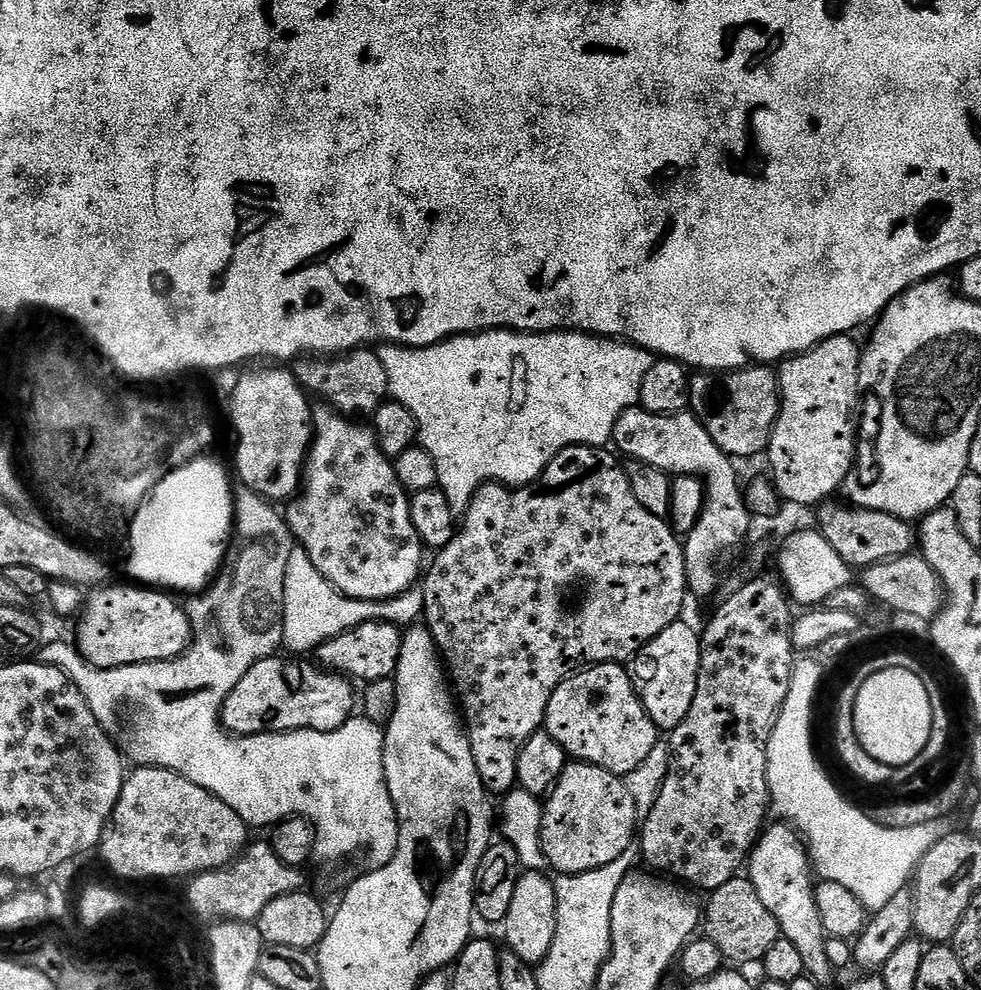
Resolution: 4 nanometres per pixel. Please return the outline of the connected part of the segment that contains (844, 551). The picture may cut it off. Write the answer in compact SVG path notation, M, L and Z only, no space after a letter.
M836 502L819 505L818 530L824 535L826 542L834 546L838 558L845 560L853 570L863 570L899 556L909 555L917 547L918 536L909 521L878 510L849 506L847 503L832 503Z

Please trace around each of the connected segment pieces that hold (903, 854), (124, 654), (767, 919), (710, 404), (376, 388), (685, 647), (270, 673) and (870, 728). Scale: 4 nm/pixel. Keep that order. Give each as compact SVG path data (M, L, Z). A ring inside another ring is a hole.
M812 658L797 659L792 669L790 694L786 694L784 709L768 743L770 808L806 839L815 873L823 880L846 887L873 914L909 885L926 853L942 838L952 836L958 824L951 815L925 825L882 827L868 817L863 807L848 804L812 749L812 707L820 688L820 668L808 659Z
M101 586L85 599L79 613L80 625L76 628L74 643L80 653L94 666L99 668L117 668L146 662L162 662L178 658L192 642L190 618L184 613L181 601L175 595L164 590L153 590L148 586L134 588L112 588Z
M737 878L726 882L726 886L718 886L717 889L714 889L710 892L708 904L706 900L706 907L702 912L702 932L703 935L710 941L714 942L714 946L718 946L718 950L722 950L725 961L731 962L732 960L736 964L752 964L755 962L763 961L763 958L768 951L770 951L770 946L774 946L774 942L781 940L780 927L778 926L778 918L774 918L774 914L770 914L770 910L766 910L766 905L762 903L762 898L758 898L758 890L754 890L751 880L747 878Z
M749 366L723 374L696 374L688 386L690 411L706 426L718 450L728 456L756 456L767 453L770 434L780 413L778 376L771 367Z
M368 346L331 358L297 358L291 361L290 371L305 393L321 396L327 407L349 418L371 418L389 399L386 366Z
M684 623L666 626L666 630L658 634L658 638L642 646L642 650L638 650L626 664L628 677L632 679L632 685L646 714L657 730L664 734L671 734L682 722L682 718L690 714L690 706L698 690L700 632Z
M273 654L259 660L230 690L220 712L225 732L234 736L257 736L263 732L297 732L305 728L315 732L333 732L351 720L358 700L352 697L353 681L338 672L327 671L304 658L283 660Z
M890 668L866 678L858 692L853 712L857 736L866 752L892 769L914 762L930 742L932 711L926 686L918 674L905 668Z

